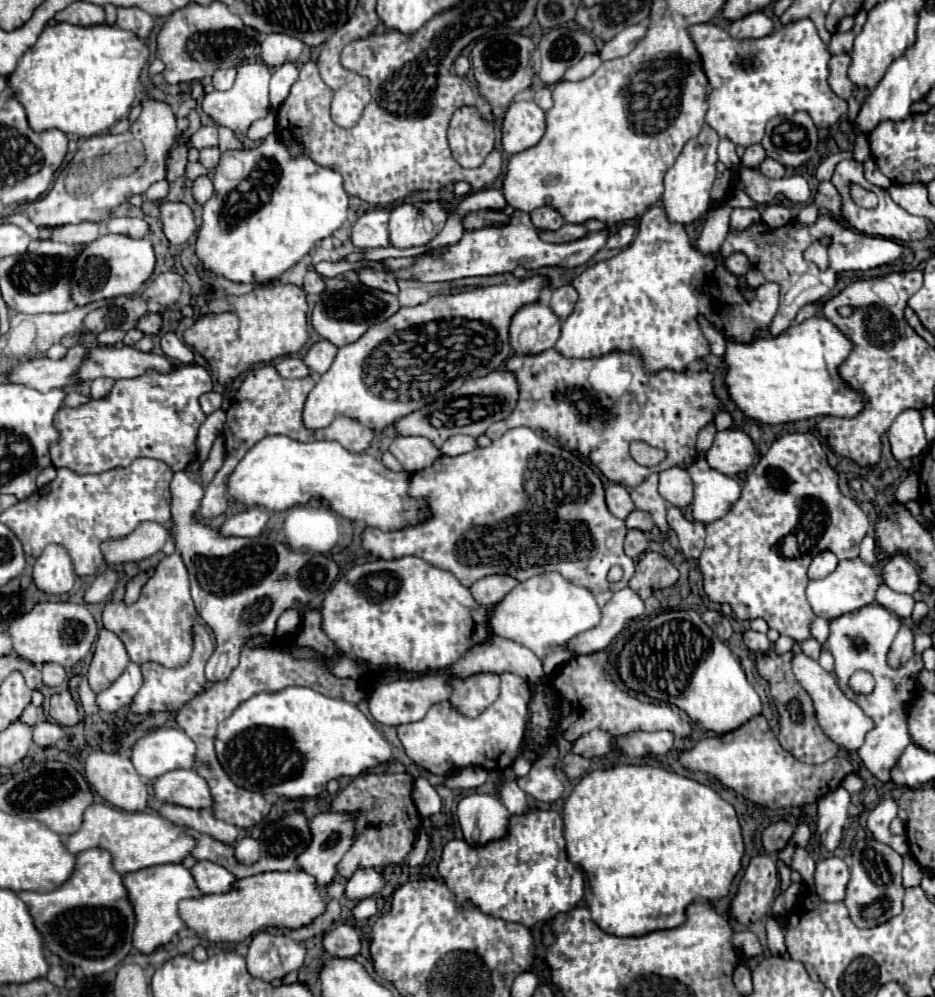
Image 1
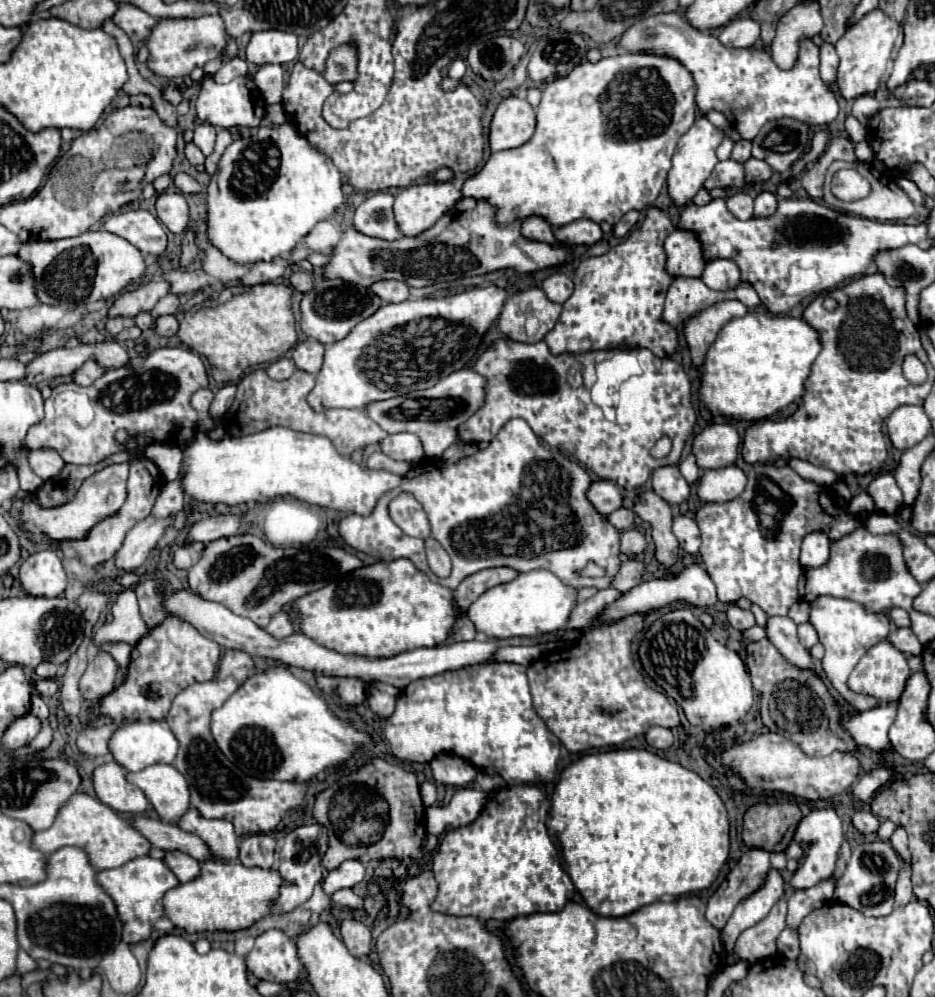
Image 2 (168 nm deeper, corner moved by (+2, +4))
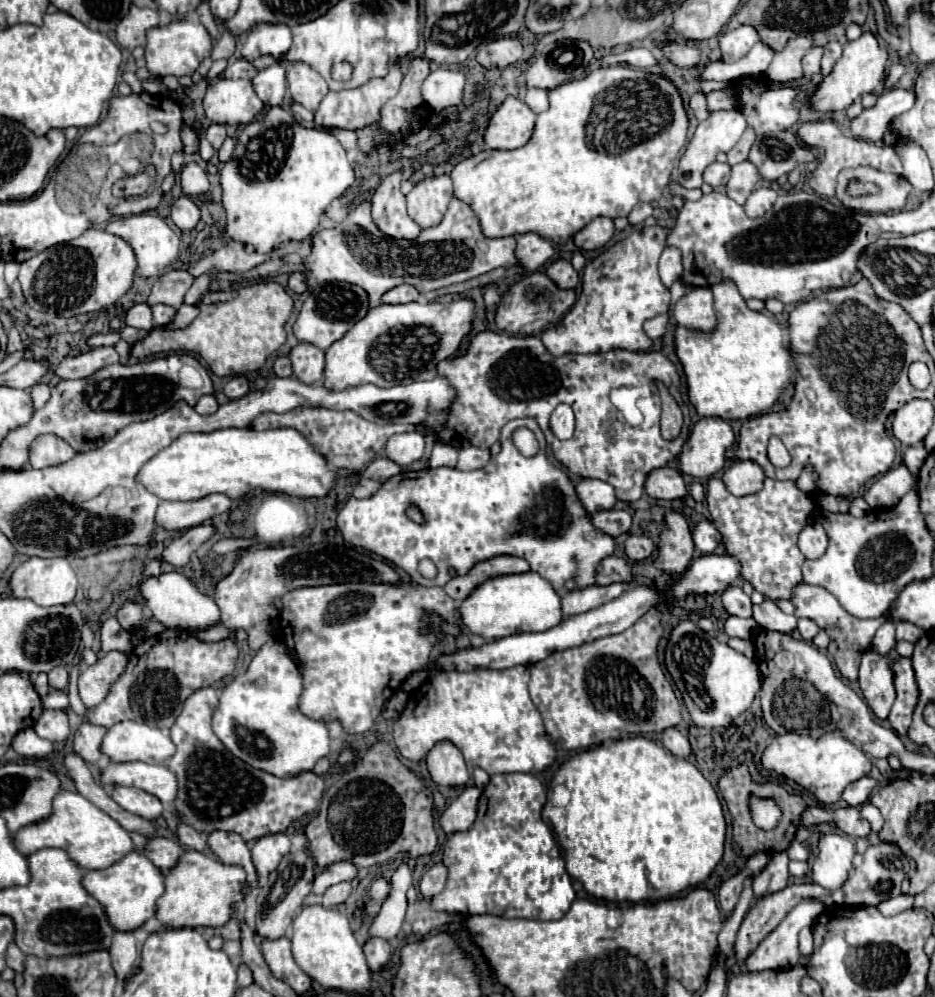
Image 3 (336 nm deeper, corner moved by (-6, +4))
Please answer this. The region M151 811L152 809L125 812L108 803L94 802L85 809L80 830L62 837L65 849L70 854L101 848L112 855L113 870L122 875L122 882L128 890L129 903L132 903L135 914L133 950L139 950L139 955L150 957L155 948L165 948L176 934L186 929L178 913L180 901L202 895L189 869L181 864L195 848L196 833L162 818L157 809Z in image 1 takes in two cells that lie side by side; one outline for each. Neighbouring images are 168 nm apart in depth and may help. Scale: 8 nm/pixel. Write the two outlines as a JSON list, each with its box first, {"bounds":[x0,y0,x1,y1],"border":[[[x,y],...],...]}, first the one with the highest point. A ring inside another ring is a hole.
[{"bounds":[62,802,196,875],"border":[[[94,802],[85,809],[80,830],[62,837],[65,849],[73,855],[92,848],[108,850],[112,855],[113,870],[121,875],[149,869],[150,866],[181,863],[186,856],[192,854],[196,845],[196,833],[162,818],[157,809],[151,811],[152,809],[125,812],[108,803]]]},{"bounds":[122,863,202,956],"border":[[[181,863],[150,866],[149,869],[122,875],[125,889],[128,890],[129,903],[135,914],[135,927],[132,933],[133,950],[139,950],[139,955],[152,956],[153,950],[162,946],[162,949],[176,934],[186,929],[178,913],[180,901],[186,898],[199,898],[202,893],[197,889],[195,880],[189,869]]]}]

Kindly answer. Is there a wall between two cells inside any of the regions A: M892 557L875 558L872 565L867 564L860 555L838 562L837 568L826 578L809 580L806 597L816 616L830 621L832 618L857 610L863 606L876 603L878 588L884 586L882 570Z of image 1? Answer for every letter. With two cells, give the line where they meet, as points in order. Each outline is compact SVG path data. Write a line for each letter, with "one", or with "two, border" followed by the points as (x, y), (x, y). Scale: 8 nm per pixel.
A: one

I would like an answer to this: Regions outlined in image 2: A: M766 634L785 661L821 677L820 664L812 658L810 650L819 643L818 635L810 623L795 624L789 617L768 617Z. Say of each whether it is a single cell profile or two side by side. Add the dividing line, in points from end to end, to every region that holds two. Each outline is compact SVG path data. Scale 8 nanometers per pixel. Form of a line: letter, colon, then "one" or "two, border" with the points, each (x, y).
A: two, border (798, 625), (798, 639), (809, 650)

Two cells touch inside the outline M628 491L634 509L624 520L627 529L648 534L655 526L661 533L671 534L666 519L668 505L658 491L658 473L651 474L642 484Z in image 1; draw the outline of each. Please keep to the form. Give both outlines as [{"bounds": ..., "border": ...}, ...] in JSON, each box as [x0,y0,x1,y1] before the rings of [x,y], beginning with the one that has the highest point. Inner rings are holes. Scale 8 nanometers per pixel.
[{"bounds":[628,473,671,534],"border":[[[658,473],[651,474],[642,484],[628,489],[635,510],[650,514],[653,525],[661,533],[671,534],[666,519],[668,505],[658,491]]]},{"bounds":[624,510,653,534],"border":[[[635,510],[624,520],[627,529],[637,529],[648,534],[653,528],[653,521],[649,513]]]}]

